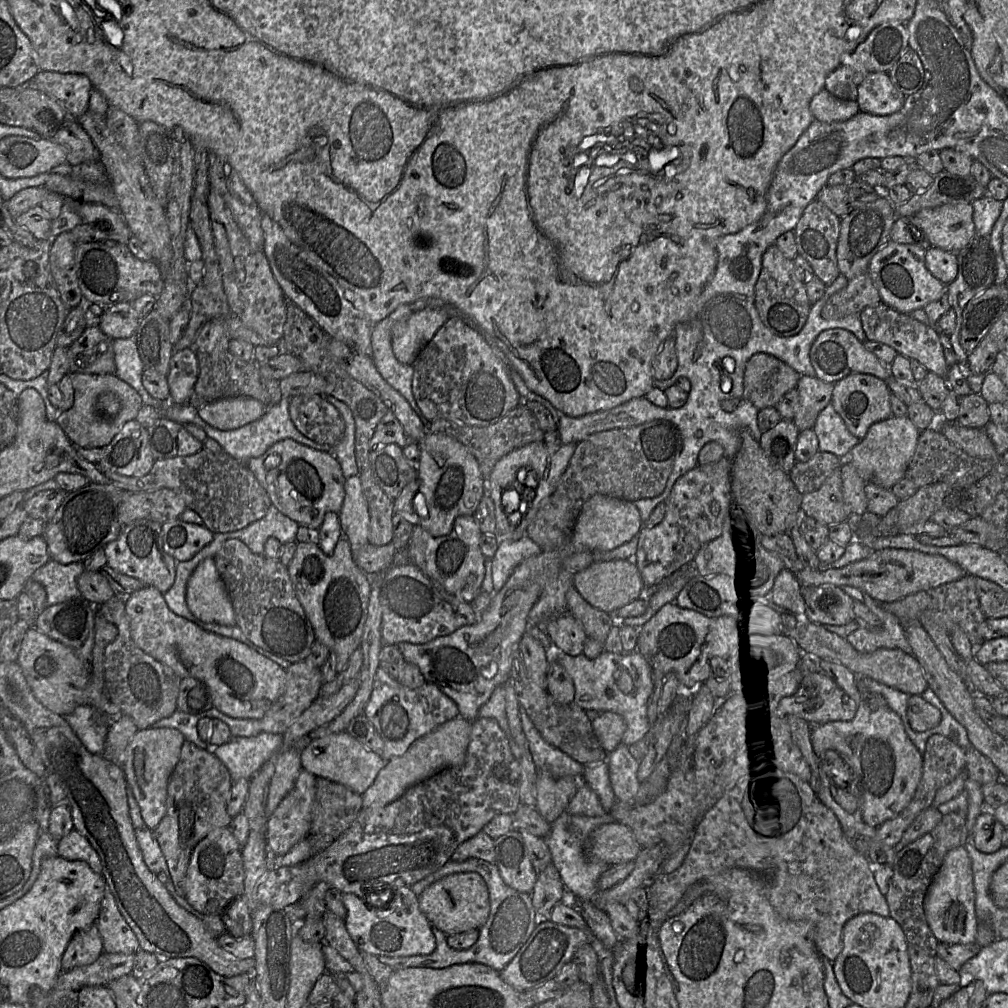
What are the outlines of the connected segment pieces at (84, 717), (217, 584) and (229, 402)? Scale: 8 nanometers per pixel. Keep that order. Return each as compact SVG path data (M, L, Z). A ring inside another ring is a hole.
M79 705L63 717L87 751L102 755L109 727L99 719L102 715L91 706Z
M214 558L201 561L190 576L186 603L191 613L203 622L236 625L233 605L217 572Z
M237 396L207 403L198 409L198 414L212 427L228 431L258 420L266 408L259 400Z

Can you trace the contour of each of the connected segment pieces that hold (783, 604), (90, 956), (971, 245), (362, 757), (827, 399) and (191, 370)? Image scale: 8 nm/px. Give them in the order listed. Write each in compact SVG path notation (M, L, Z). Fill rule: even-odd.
M787 565L774 577L770 595L773 603L781 610L790 611L798 618L804 619L804 602L800 589L801 584L796 572Z
M95 924L88 929L77 931L63 953L61 970L70 971L89 965L103 952L103 942Z
M989 236L978 237L973 239L962 248L957 254L958 273L954 281L949 283L946 291L949 295L951 307L956 312L956 324L954 332L950 335L950 341L957 355L959 364L966 364L967 354L960 344L960 332L962 327L962 313L968 302L980 293L994 285L997 273L997 264L995 255L990 247Z
M346 731L331 733L314 739L301 752L302 769L317 777L323 777L342 784L362 795L375 781L386 760L367 749Z
M801 375L795 388L799 404L793 422L802 431L812 429L820 412L831 402L834 383Z
M194 347L174 352L170 360L167 383L170 390L170 402L187 404L193 393L199 374L199 364Z

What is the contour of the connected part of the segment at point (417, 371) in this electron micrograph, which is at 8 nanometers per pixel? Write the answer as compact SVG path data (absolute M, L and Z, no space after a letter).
M450 316L434 337L420 351L412 364L412 392L423 416L428 420L443 418L468 426L488 426L499 421L521 403L521 397L503 360L494 352L483 334L462 316Z

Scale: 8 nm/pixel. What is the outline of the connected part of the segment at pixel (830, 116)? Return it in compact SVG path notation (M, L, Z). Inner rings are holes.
M825 89L812 97L809 108L814 119L824 123L846 121L860 111L856 101L839 99Z

